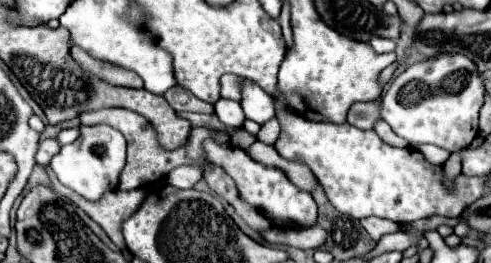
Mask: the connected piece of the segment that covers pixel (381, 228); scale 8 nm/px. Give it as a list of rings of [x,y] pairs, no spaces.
[[[368,217],[368,219],[362,219],[360,223],[362,223],[362,227],[366,227],[366,231],[370,233],[370,237],[376,243],[382,235],[398,231],[398,223],[392,223],[392,221],[386,221],[386,219],[378,219],[378,217]]]

